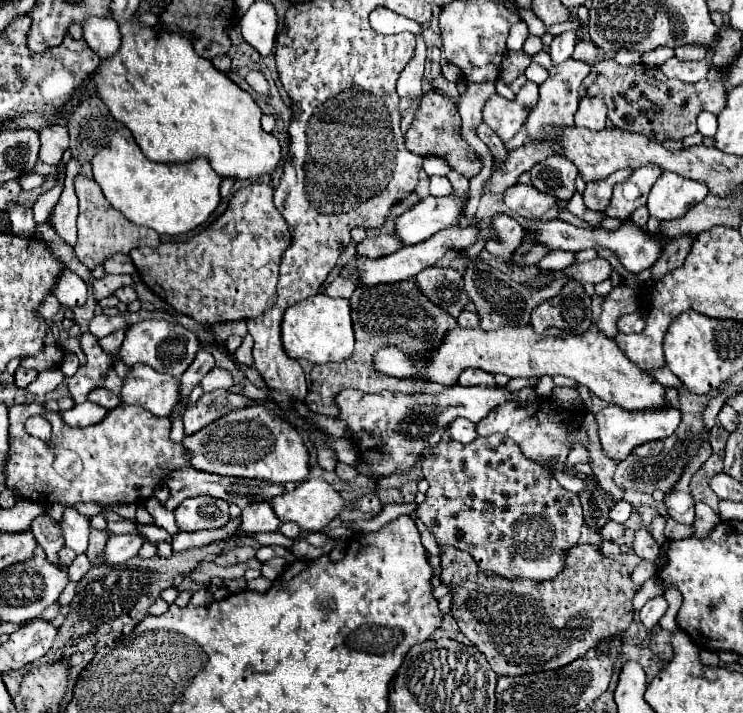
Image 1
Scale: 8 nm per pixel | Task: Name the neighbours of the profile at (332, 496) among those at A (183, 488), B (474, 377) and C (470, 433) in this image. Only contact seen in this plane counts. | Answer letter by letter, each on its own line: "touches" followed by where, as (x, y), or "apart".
A: touches (276, 496)
B: apart
C: apart

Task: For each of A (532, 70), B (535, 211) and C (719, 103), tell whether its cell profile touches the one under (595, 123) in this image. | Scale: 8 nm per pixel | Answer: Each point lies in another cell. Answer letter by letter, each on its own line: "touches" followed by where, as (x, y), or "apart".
A: apart
B: apart
C: touches (598, 97)

